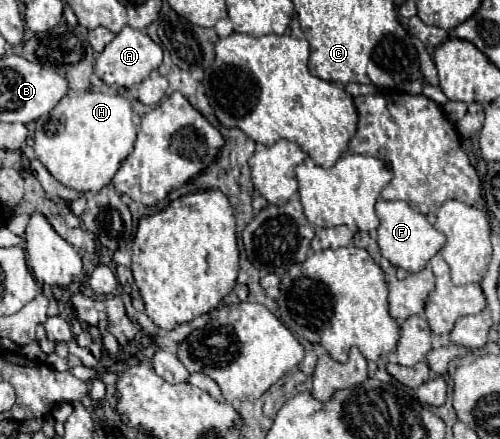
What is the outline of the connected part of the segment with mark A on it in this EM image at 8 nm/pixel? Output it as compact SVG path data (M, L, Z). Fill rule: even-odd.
M124 27L112 43L108 43L104 47L104 51L98 55L96 59L96 69L94 73L110 87L134 87L138 83L142 83L152 69L158 69L163 61L163 50L144 33L132 27Z

